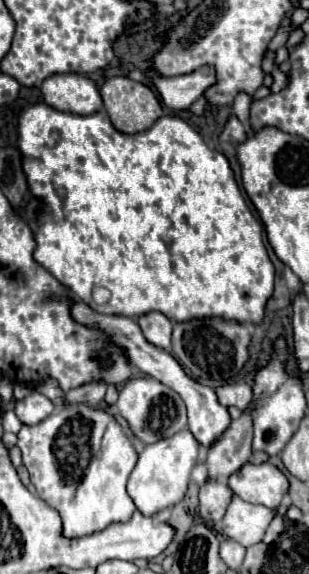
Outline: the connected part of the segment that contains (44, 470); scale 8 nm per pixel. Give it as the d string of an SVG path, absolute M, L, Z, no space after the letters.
M69 404L35 426L23 426L17 436L31 484L37 496L61 514L67 538L87 536L113 522L131 518L135 502L127 494L125 484L137 464L137 452L131 436L107 408Z

